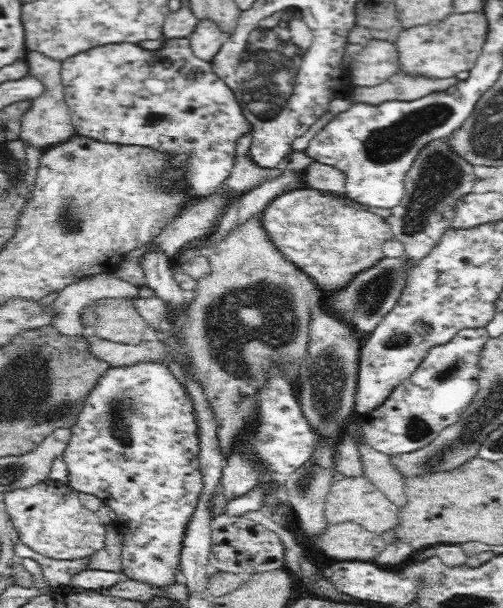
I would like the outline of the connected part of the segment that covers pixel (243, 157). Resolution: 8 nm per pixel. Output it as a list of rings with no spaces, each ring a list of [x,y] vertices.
[[[249,132],[242,134],[235,144],[235,163],[233,164],[230,176],[225,180],[223,191],[226,193],[238,193],[244,195],[249,191],[263,185],[268,180],[281,176],[283,170],[277,168],[262,169],[256,163],[250,161],[248,148],[252,142],[252,135]]]

